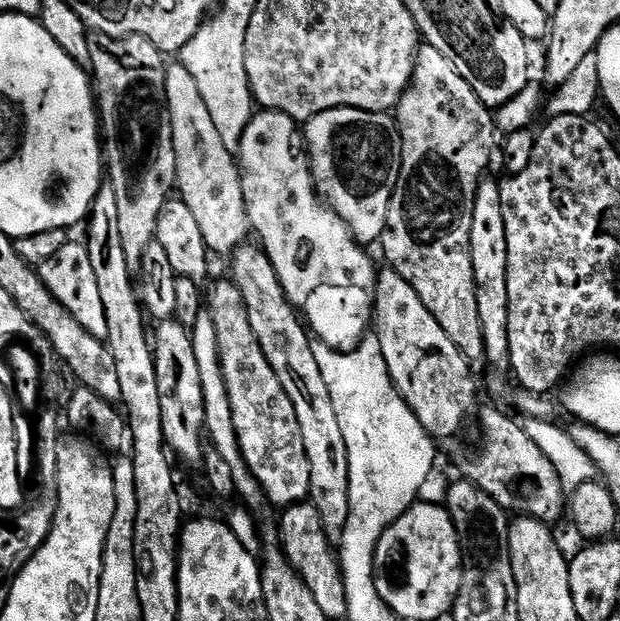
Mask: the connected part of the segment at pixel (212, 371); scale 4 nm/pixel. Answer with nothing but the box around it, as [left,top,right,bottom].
[190,310,267,513]

